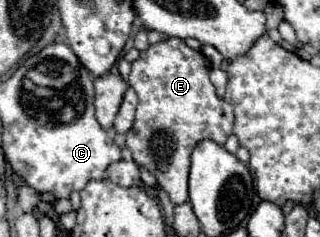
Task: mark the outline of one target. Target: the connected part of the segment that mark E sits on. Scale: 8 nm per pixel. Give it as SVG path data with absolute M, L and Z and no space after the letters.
M170 38L140 52L128 76L140 102L136 122L126 134L126 146L132 150L134 162L158 178L174 204L188 200L188 168L194 146L204 138L224 144L234 128L234 112L216 96L208 74L210 60L200 50L188 48L180 38Z

